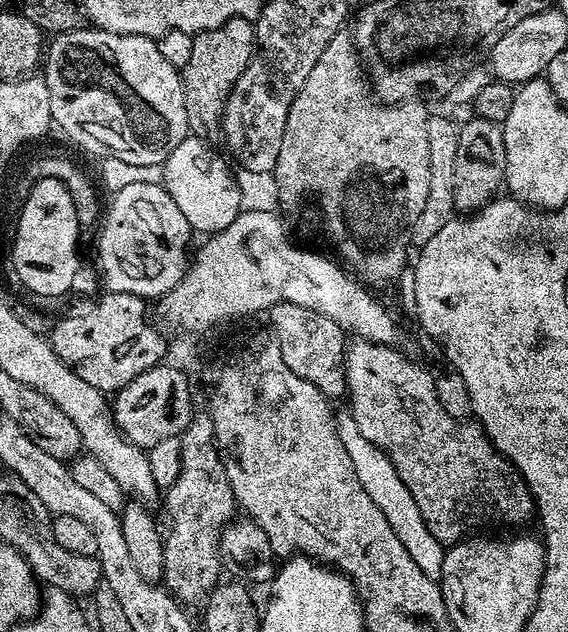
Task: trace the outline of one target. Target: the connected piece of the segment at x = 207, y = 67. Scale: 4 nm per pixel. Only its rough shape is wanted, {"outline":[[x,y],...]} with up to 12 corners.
{"outline":[[255,24],[193,38],[181,69],[187,129],[218,136],[229,93],[255,55]]}

